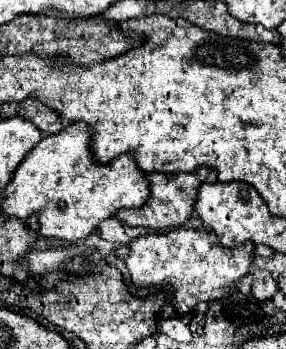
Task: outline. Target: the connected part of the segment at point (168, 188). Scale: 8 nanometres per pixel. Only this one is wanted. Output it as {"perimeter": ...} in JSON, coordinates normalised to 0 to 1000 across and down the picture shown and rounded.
{"perimeter":[[[720,484],[713,501],[699,496],[615,496],[615,501],[580,501],[580,496],[524,496],[524,570],[490,593],[490,599],[420,599],[406,622],[462,650],[524,650],[524,656],[594,656],[594,650],[629,650],[650,639],[678,605],[678,582],[692,570],[692,536],[720,519],[755,519],[762,496],[755,484]]]}

